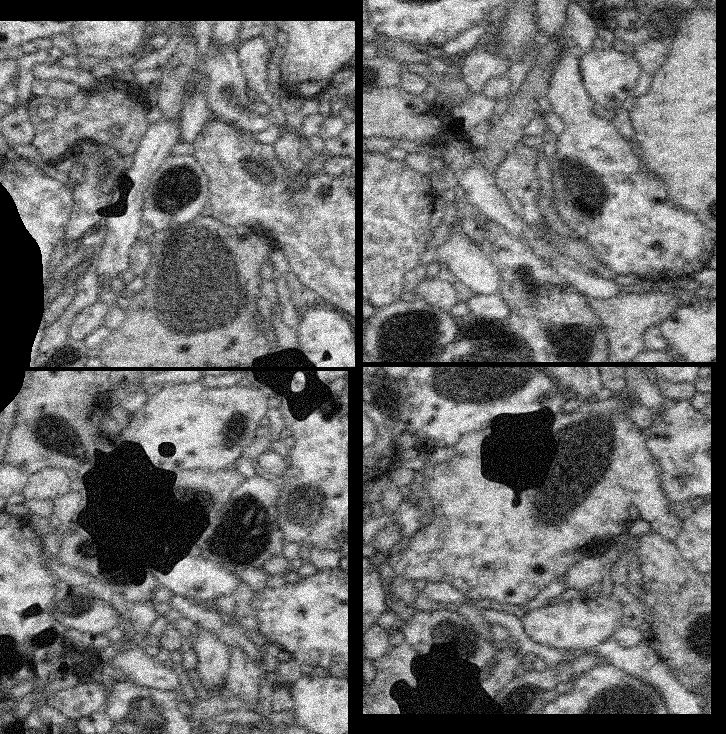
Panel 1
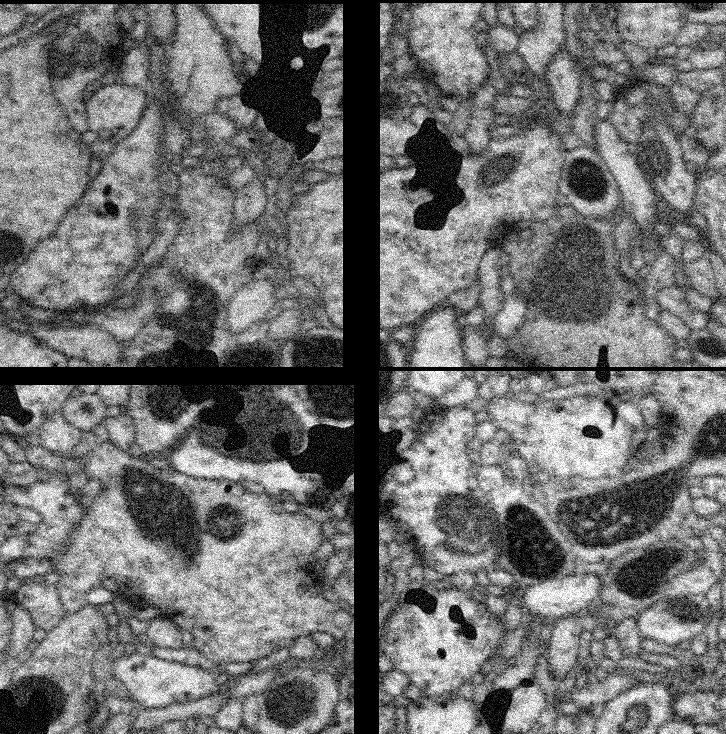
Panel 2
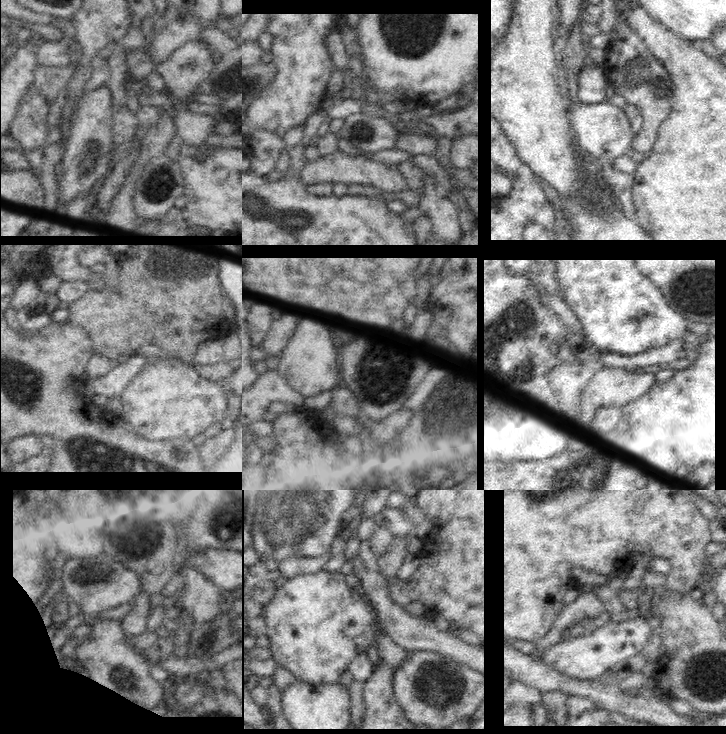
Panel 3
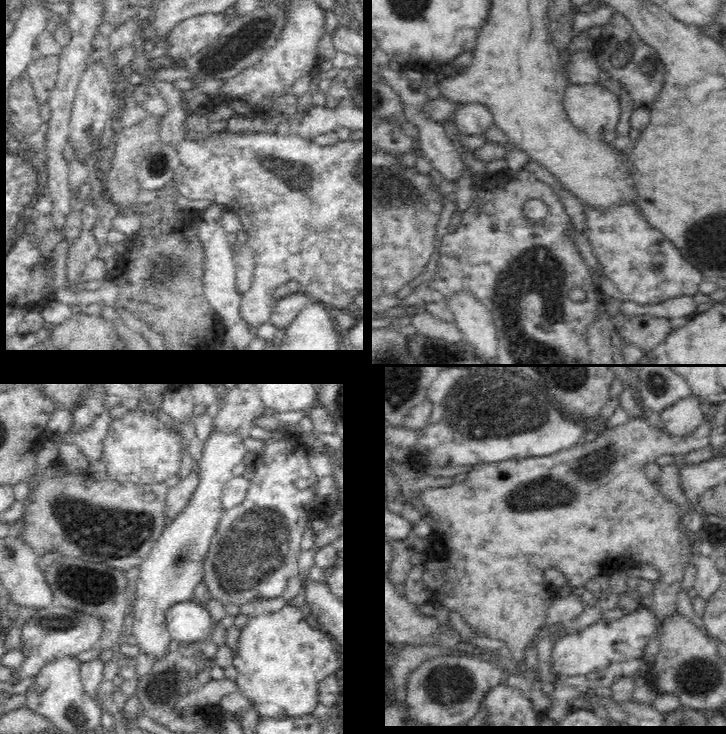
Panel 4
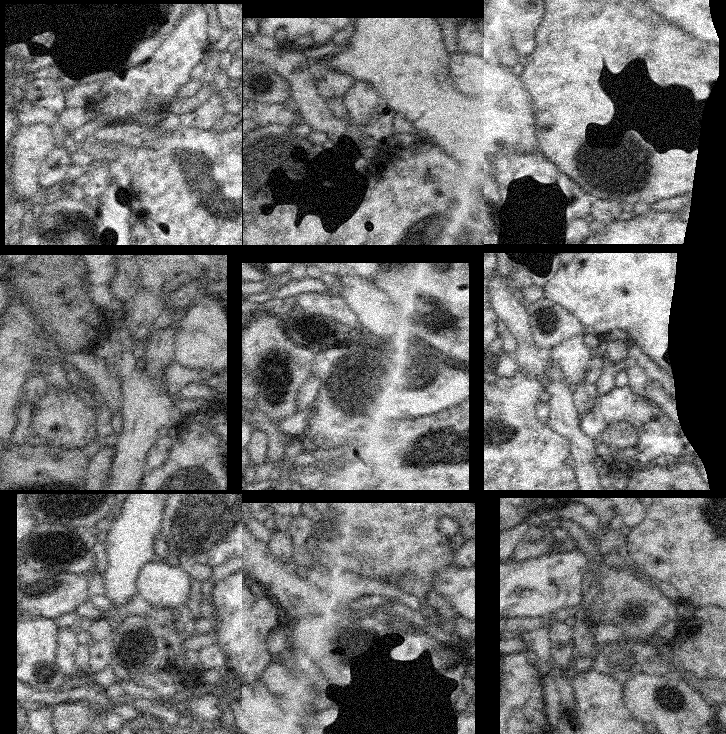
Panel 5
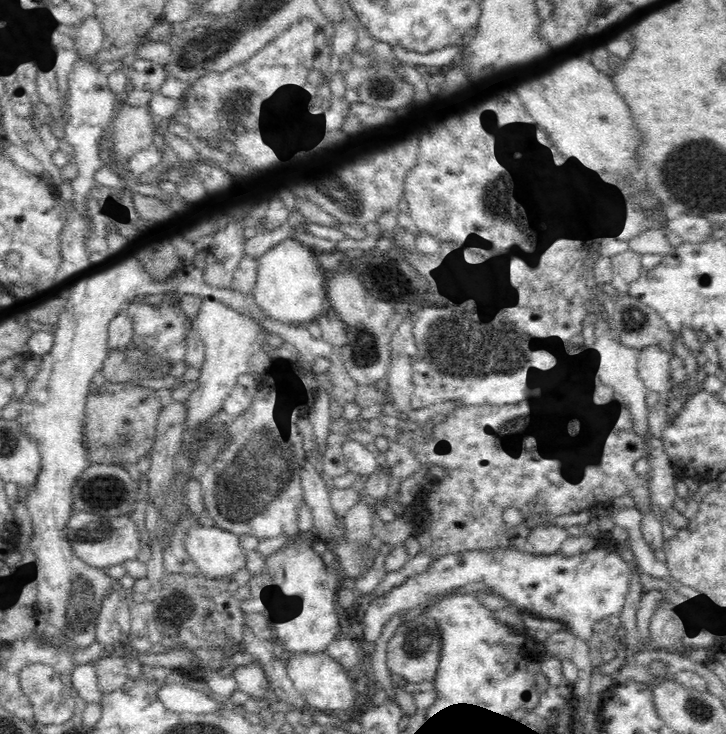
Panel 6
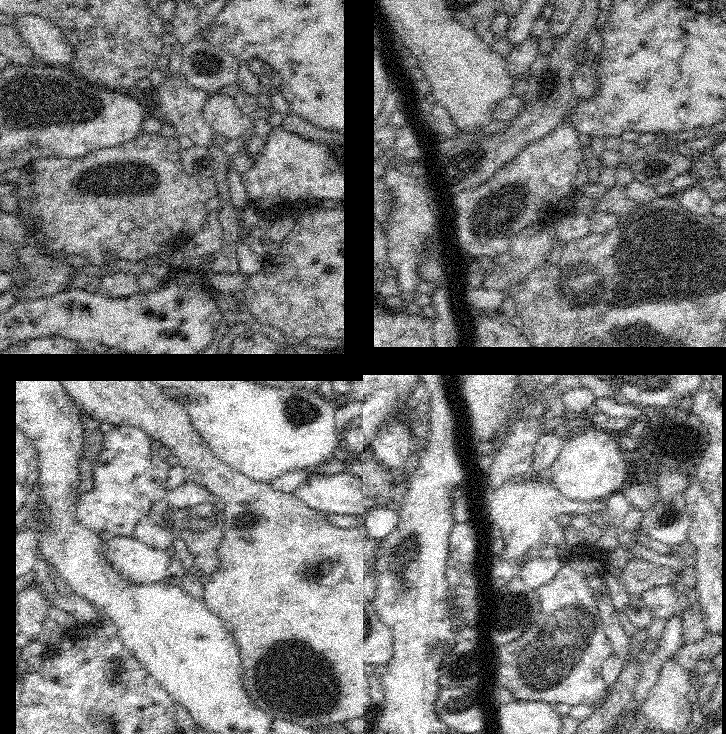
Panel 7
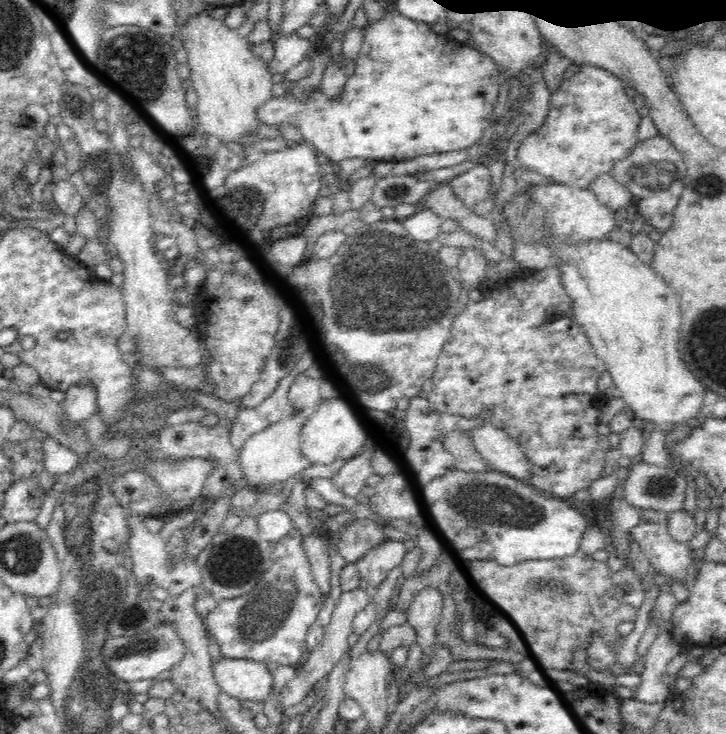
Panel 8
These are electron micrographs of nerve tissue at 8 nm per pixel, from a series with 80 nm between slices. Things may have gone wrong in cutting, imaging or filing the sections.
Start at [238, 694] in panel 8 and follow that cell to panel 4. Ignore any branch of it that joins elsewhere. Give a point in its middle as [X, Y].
[187, 621]

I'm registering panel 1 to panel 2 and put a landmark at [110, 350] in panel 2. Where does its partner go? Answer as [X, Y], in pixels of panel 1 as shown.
[619, 317]

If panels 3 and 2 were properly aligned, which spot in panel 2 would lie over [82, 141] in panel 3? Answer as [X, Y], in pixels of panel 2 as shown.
[666, 142]

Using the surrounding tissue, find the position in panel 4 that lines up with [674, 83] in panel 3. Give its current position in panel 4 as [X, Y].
[664, 58]

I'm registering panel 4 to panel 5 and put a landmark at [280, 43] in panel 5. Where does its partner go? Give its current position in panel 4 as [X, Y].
[397, 64]

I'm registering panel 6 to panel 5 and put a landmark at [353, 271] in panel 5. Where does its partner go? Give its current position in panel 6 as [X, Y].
[447, 225]

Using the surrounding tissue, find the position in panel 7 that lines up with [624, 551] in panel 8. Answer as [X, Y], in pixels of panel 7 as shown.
[192, 130]

